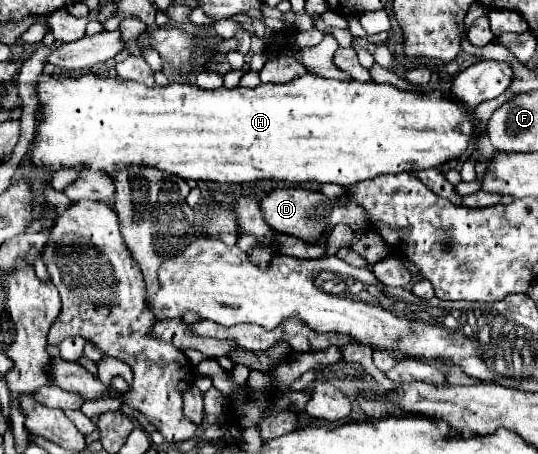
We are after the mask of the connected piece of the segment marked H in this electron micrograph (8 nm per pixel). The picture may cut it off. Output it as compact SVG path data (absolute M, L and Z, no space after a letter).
M92 72L82 74L78 78L68 74L40 74L36 84L36 98L38 98L38 130L34 136L34 142L30 146L30 164L38 170L92 170L92 172L106 172L110 178L114 178L114 172L120 172L122 168L130 166L148 166L158 168L162 172L170 172L182 180L210 180L210 182L222 182L222 184L242 184L242 182L258 182L258 180L284 180L292 184L300 182L332 182L332 184L358 184L368 178L376 178L380 174L398 174L398 172L414 172L414 170L426 170L436 168L452 158L460 158L464 150L468 148L468 142L474 138L474 126L472 116L464 112L458 102L450 96L442 96L440 92L404 92L390 84L364 84L364 82L342 82L332 78L322 78L314 74L304 74L300 78L294 78L286 84L260 84L256 88L216 88L216 90L204 90L196 84L166 84L166 86L146 86L132 80L120 80L120 78L102 78Z

